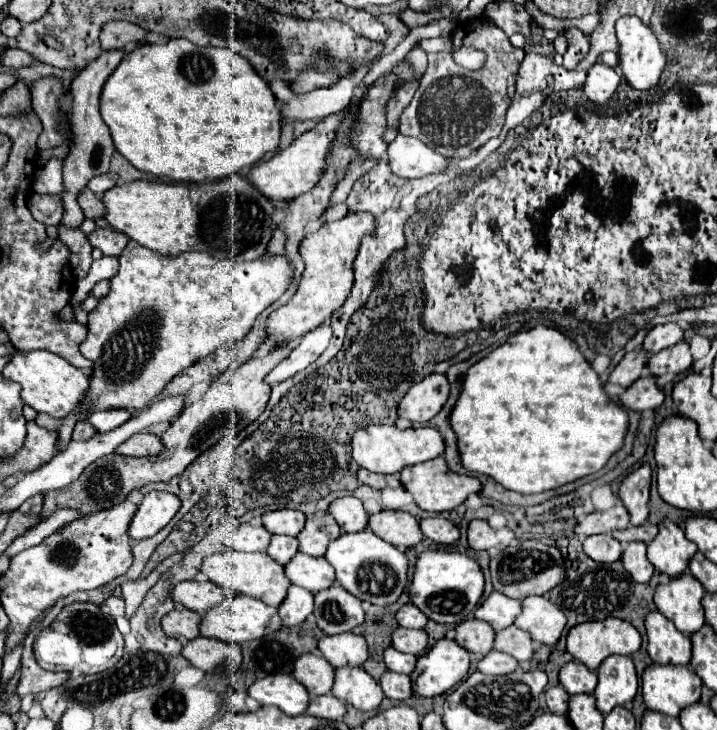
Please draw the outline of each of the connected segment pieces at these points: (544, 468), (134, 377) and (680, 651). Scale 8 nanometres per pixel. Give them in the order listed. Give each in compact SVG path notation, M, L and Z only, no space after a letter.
M536 326L510 336L506 344L492 350L468 370L450 424L458 436L460 458L466 470L488 474L506 490L538 494L602 470L610 456L624 446L628 414L608 398L600 376L574 340L556 328Z
M130 240L120 256L118 274L110 280L110 292L100 298L98 306L88 314L88 336L80 344L80 352L94 362L94 374L84 406L88 406L90 412L144 408L184 368L214 354L214 350L224 344L236 346L250 332L256 316L286 292L292 274L294 268L284 254L264 254L252 262L218 260L204 252L170 258Z
M650 612L646 616L648 632L648 654L658 664L688 666L692 660L690 636L676 630L676 626L664 618L660 612Z

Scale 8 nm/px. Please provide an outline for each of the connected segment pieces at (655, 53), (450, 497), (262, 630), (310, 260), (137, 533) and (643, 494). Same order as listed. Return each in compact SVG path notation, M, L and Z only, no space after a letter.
M622 16L616 22L616 34L618 34L618 42L620 42L620 68L626 76L626 80L630 82L630 86L638 88L638 90L654 88L666 66L666 52L662 50L652 28L646 26L638 16Z
M442 456L404 468L404 472L400 472L400 482L414 496L414 502L422 510L428 510L428 512L446 512L446 510L450 512L450 510L458 508L470 494L474 494L474 492L478 494L482 490L482 484L478 478L452 472Z
M236 594L232 600L224 600L218 606L214 606L212 610L208 610L202 616L202 624L200 624L202 636L220 638L220 640L226 640L230 644L242 644L242 642L258 640L260 636L272 634L280 628L282 628L282 620L278 616L278 608L272 608L258 598L244 596L244 594Z
M352 212L340 220L322 224L314 234L308 234L300 244L300 254L306 270L298 284L294 298L274 310L268 318L268 338L276 342L296 342L310 330L324 324L348 298L354 284L354 260L364 236L374 234L374 216L368 212Z
M152 490L152 492L144 494L144 500L128 530L130 538L144 540L144 538L158 534L174 518L174 514L180 510L180 506L182 506L180 498L170 492Z
M642 464L638 470L628 474L620 486L620 500L624 502L624 506L630 512L630 524L632 526L642 526L648 520L648 514L650 514L650 508L648 508L650 480L652 480L650 466Z

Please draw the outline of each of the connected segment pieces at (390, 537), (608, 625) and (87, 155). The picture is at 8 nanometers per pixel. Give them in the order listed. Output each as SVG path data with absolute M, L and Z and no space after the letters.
M384 510L380 514L372 514L368 526L376 536L390 542L402 552L416 546L424 538L420 522L412 514L400 510Z
M620 618L578 624L568 632L566 638L568 652L590 670L598 670L602 660L610 654L634 654L640 644L640 632Z
M110 50L104 52L100 58L96 58L94 62L90 62L80 74L78 78L74 78L72 82L72 96L74 96L74 104L72 104L72 112L70 112L70 134L72 134L72 144L70 144L70 152L68 156L62 160L64 162L64 192L62 192L62 204L64 204L64 216L62 222L66 228L80 228L80 224L84 222L84 214L78 206L78 192L86 190L88 182L94 176L106 174L110 168L110 158L114 154L114 144L108 132L108 126L104 124L102 116L100 116L100 94L104 88L104 82L108 80L108 76L114 72L114 68L120 64L124 52L122 50Z

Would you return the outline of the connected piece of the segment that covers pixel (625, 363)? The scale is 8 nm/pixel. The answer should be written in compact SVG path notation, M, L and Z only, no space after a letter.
M642 348L626 352L622 362L610 372L608 382L614 382L614 384L620 384L620 386L628 388L634 380L638 380L644 374L646 362L648 362L648 356L646 356L646 352Z

